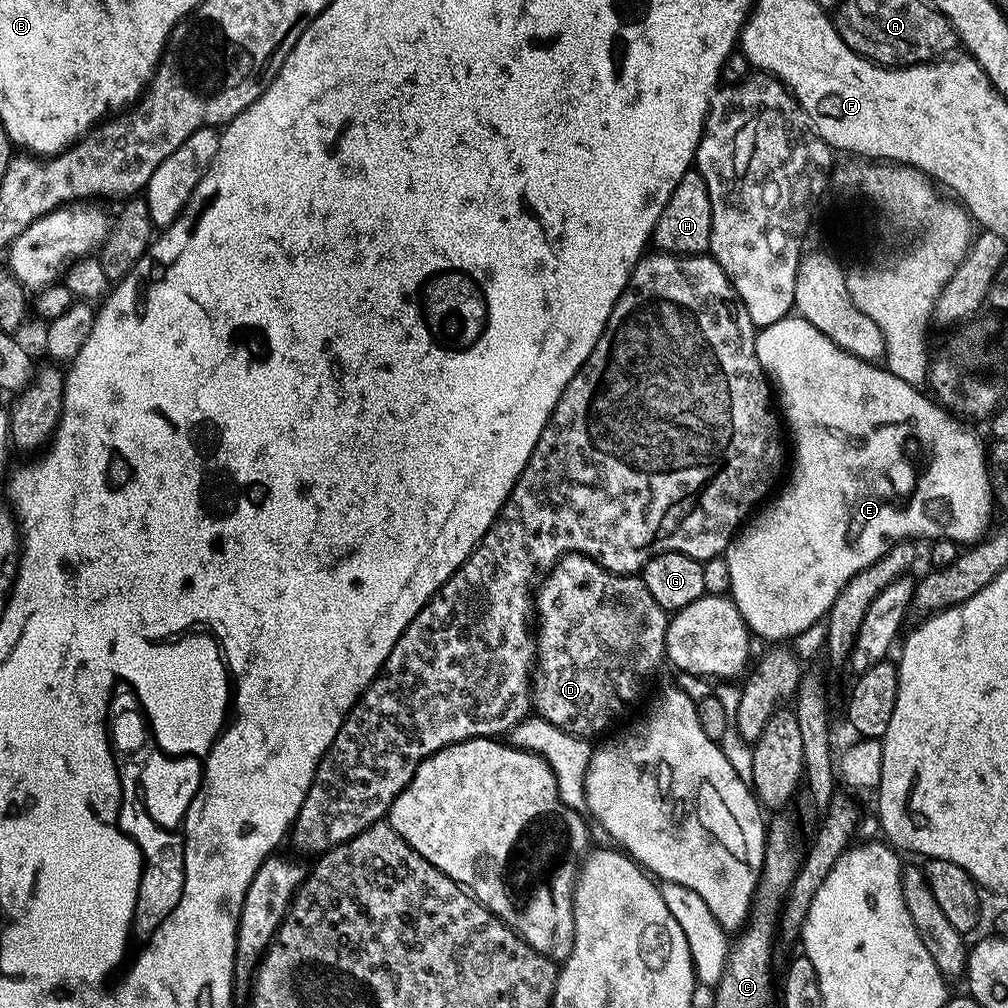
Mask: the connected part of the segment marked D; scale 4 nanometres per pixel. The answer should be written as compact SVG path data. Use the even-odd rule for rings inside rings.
M569 552L546 573L534 592L534 620L538 625L534 632L536 637L536 669L532 682L532 702L535 715L547 723L552 723L563 731L569 732L572 736L593 738L592 736L598 735L599 732L606 731L643 694L644 687L655 678L660 663L662 665L665 663L666 630L669 619L669 613L664 612L662 606L658 606L658 602L654 602L650 590L646 590L644 581L639 575L607 572L598 561L591 560L589 556L582 556L578 552Z

